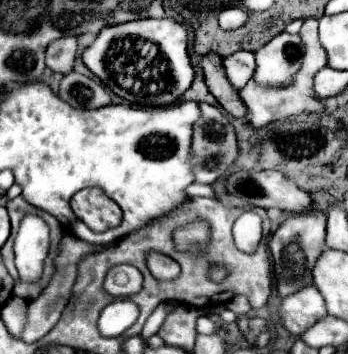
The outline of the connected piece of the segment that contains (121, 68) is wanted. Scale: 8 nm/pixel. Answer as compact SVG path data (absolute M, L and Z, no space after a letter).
M138 19L124 25L104 27L96 37L96 41L82 53L82 61L118 97L144 107L174 103L190 89L194 81L194 65L190 63L190 57L188 57L188 33L184 25L176 23L174 19Z

